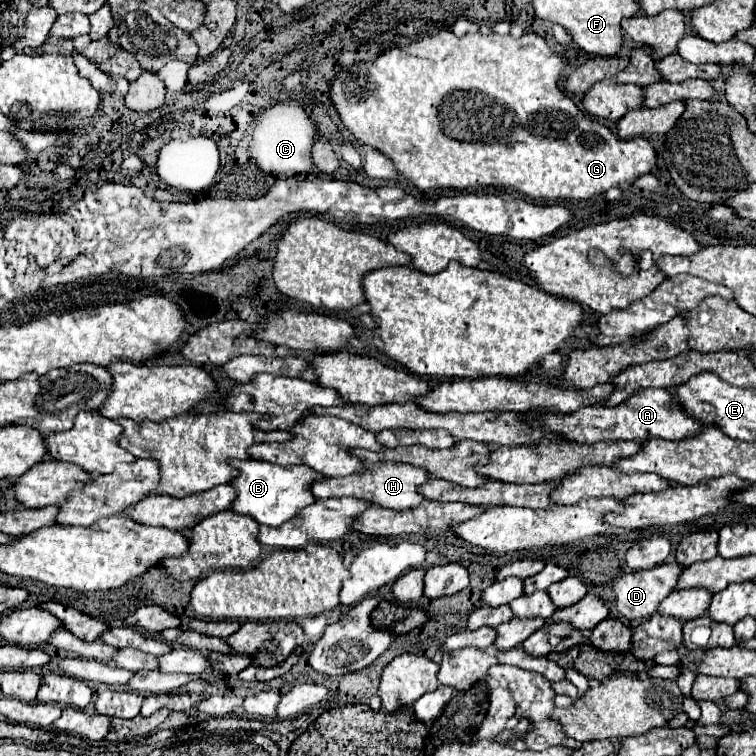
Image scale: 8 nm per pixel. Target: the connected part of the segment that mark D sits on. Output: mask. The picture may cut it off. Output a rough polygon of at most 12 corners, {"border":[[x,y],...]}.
{"border":[[678,563],[634,571],[616,579],[618,615],[652,617],[672,593]]}

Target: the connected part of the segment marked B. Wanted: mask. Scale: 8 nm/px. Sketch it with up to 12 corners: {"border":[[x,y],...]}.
{"border":[[232,459],[232,511],[278,527],[324,479],[304,465]]}

